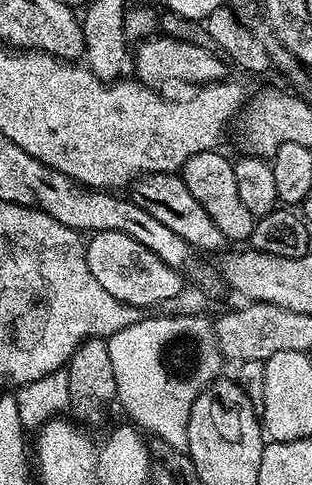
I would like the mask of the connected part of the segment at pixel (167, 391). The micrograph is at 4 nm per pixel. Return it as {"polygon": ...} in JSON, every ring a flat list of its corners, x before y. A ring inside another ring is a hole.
{"polygon":[[162,313,156,319,140,318,139,322,113,333,106,340,109,361,113,361,113,377,117,381,117,403,129,418,135,419,134,426,142,429,148,436,165,441,173,449,186,452,189,445,189,413,193,401,207,384,220,378,219,371,225,366,225,360,219,353,219,344,215,341,215,329,212,320,206,314,177,315],[175,335,195,335,203,347,203,367,191,383,171,383,159,367,159,347]]}

